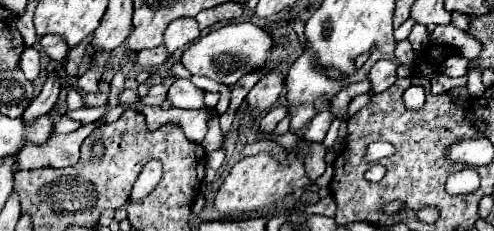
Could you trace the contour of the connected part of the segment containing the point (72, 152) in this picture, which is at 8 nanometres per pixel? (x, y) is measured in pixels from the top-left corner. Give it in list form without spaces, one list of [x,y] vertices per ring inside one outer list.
[[[117,106],[109,110],[103,119],[90,122],[86,126],[80,126],[78,130],[70,134],[54,134],[46,144],[26,144],[24,150],[18,154],[18,170],[30,170],[30,168],[64,168],[70,164],[76,164],[80,154],[78,148],[84,142],[84,138],[98,126],[115,122],[126,109]]]

